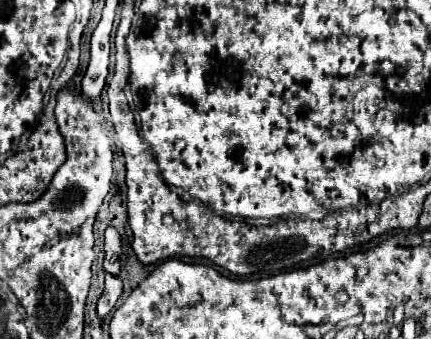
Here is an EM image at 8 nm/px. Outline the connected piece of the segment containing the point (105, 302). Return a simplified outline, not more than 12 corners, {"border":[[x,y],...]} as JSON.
{"border":[[105,274],[97,316],[105,318],[121,296],[119,278]]}

